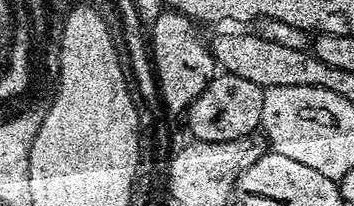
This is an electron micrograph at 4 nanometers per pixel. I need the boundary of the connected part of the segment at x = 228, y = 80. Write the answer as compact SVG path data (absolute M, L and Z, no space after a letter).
M226 72L216 73L201 92L201 96L197 96L197 100L193 100L191 107L185 111L187 126L191 129L190 137L196 142L224 142L247 138L256 133L261 126L263 92L264 87L249 80L241 80L241 76Z

